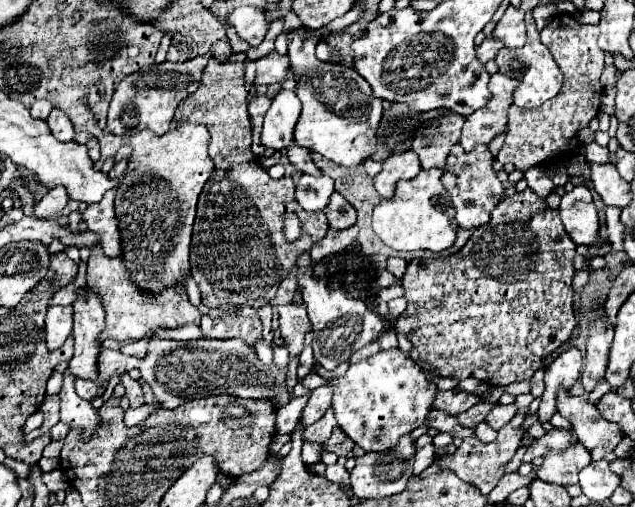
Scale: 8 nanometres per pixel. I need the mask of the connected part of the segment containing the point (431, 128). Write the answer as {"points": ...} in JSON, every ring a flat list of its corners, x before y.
{"points":[[449,113,439,119,433,119,425,127,425,133,413,139,411,149,419,155,423,169,433,169,433,167,441,169,445,165,445,159,451,147,461,137,463,123,465,123,465,117,457,113]]}

